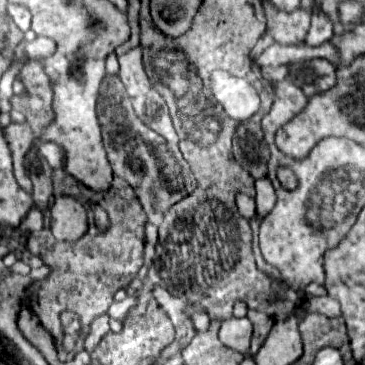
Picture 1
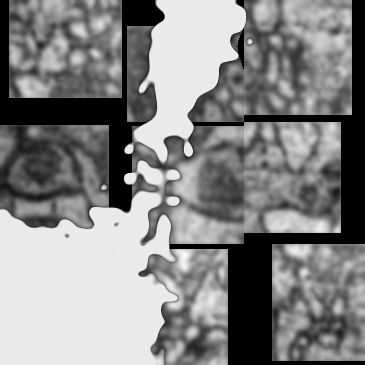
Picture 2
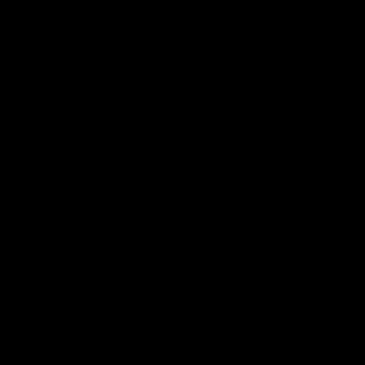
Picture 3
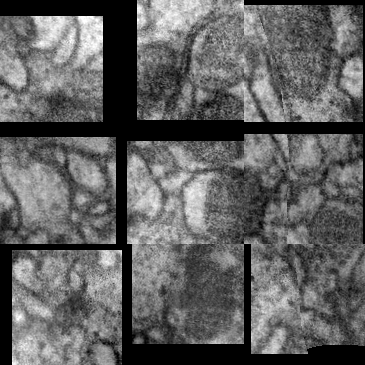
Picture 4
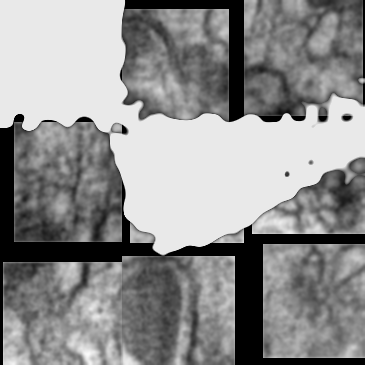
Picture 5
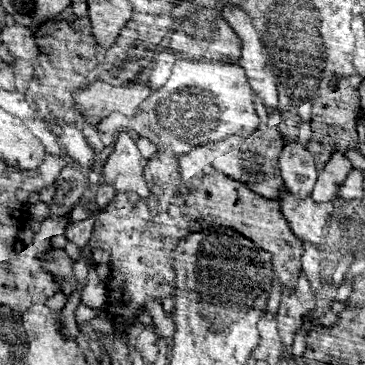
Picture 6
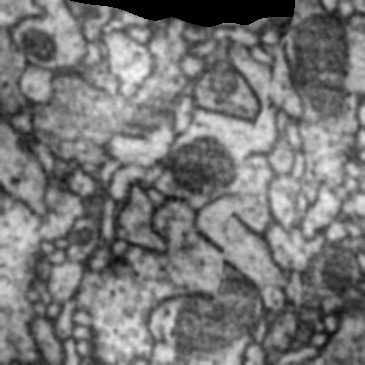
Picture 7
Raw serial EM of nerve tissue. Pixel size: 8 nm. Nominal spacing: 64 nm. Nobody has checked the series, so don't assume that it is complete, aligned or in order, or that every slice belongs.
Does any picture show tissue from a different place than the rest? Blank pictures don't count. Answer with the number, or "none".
1

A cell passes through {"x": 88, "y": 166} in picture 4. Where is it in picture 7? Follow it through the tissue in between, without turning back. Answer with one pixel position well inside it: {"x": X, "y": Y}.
{"x": 81, "y": 184}

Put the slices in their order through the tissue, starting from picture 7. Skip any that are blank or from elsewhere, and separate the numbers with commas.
7, 6, 2, 5, 4

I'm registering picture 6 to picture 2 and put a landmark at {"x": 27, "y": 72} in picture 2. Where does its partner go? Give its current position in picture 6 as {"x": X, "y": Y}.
{"x": 305, "y": 204}

